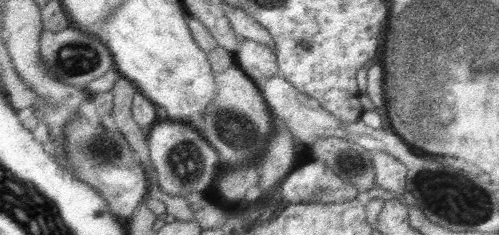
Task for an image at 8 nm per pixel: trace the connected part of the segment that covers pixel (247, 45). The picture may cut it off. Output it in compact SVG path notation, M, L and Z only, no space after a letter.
M240 39L240 49L236 53L236 65L256 83L256 79L268 79L280 75L276 53L256 41Z

